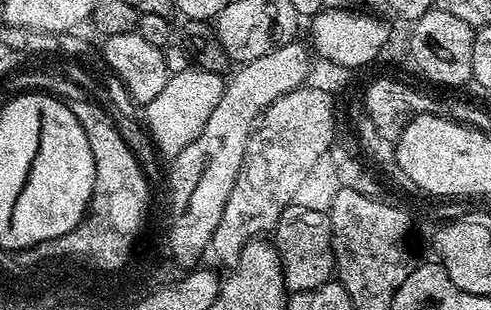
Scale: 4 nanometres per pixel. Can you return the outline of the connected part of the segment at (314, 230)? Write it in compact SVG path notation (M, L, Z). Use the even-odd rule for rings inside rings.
M292 205L284 209L273 228L273 242L283 262L283 276L288 292L317 289L332 278L335 270L335 251L331 248L331 216L323 211L298 211Z

